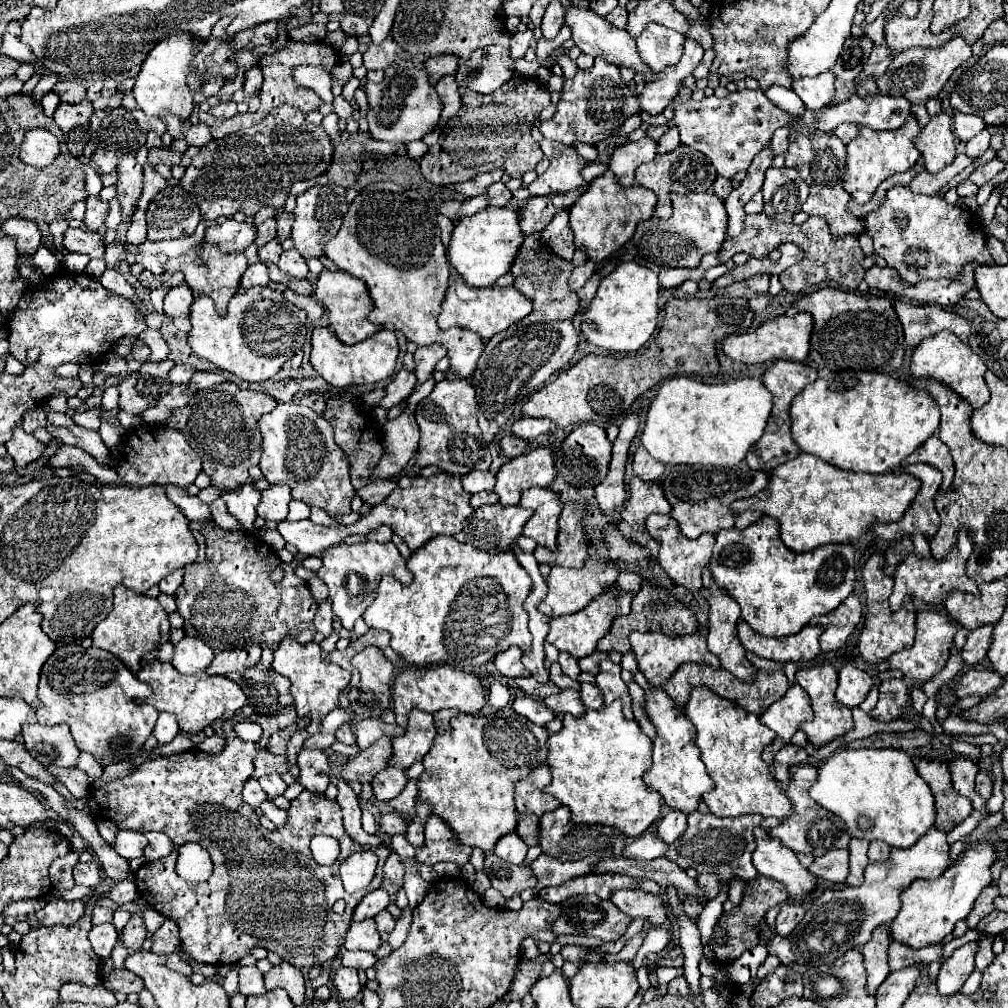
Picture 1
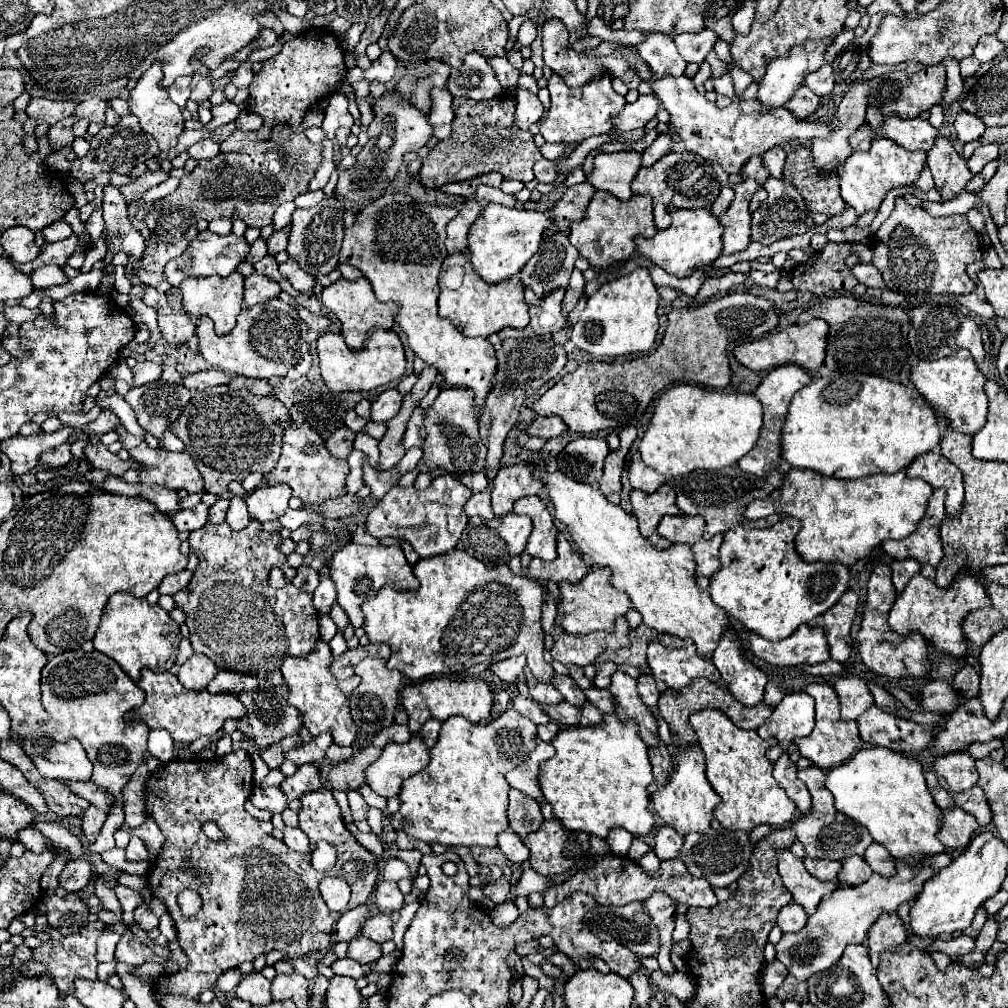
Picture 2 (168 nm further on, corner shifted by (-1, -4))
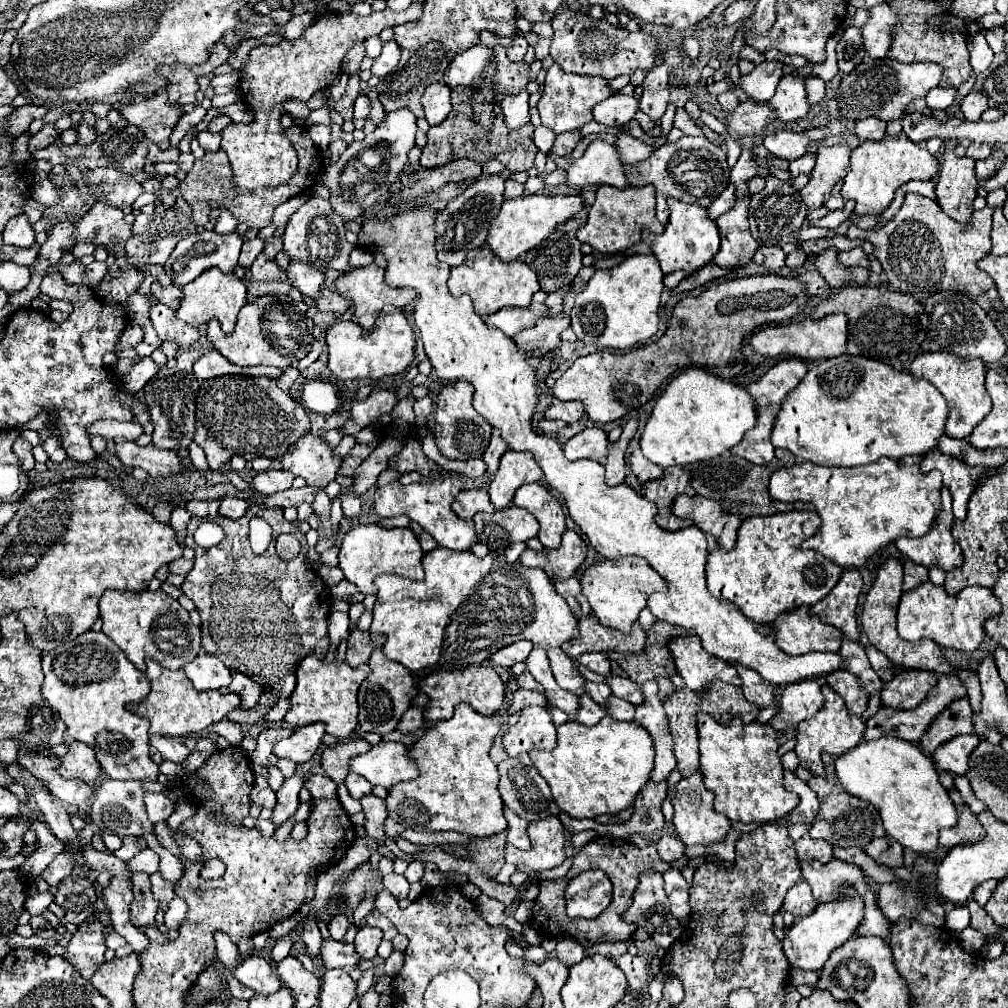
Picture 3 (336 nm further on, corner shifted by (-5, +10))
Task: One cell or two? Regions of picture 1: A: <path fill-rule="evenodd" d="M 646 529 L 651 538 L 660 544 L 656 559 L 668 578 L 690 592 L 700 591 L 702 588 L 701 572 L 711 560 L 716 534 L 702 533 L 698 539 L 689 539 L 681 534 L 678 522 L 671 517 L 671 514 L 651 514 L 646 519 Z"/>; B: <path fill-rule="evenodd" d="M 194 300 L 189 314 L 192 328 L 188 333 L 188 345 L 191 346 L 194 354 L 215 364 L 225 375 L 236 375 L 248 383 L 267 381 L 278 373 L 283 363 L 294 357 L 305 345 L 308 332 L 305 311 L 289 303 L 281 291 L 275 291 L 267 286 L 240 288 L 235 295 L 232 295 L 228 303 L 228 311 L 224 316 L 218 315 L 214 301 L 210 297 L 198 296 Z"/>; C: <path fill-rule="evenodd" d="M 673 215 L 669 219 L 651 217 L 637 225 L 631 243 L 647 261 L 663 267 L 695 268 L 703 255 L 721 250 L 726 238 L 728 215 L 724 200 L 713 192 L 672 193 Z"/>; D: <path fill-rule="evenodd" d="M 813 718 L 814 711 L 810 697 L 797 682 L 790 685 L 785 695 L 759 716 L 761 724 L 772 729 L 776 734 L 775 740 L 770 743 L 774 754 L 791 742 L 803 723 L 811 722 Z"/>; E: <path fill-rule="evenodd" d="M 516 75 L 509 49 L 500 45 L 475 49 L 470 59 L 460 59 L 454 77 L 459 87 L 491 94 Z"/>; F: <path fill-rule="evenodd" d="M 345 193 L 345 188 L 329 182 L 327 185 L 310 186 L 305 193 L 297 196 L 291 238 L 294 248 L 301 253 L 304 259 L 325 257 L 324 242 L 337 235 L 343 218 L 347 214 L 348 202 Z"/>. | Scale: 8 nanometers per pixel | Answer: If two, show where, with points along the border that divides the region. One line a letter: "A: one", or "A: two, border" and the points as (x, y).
A: one
B: one
C: one
D: one
E: one
F: one

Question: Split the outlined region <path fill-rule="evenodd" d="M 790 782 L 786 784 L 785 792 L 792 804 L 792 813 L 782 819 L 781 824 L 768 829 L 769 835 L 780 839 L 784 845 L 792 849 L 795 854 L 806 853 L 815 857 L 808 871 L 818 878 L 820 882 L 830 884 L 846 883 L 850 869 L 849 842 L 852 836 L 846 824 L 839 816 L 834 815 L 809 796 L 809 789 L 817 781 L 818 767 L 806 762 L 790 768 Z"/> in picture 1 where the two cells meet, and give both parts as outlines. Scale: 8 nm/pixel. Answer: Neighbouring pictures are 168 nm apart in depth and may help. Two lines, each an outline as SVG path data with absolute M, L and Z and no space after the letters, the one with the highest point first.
M806 762L790 768L790 782L786 784L785 792L792 804L792 813L782 819L781 824L768 829L769 835L780 839L784 845L792 849L795 854L806 853L815 858L825 855L833 849L848 849L852 836L846 824L839 816L834 815L809 796L809 789L817 781L818 767Z
M833 849L815 858L808 871L820 882L830 884L846 883L850 869L849 850Z

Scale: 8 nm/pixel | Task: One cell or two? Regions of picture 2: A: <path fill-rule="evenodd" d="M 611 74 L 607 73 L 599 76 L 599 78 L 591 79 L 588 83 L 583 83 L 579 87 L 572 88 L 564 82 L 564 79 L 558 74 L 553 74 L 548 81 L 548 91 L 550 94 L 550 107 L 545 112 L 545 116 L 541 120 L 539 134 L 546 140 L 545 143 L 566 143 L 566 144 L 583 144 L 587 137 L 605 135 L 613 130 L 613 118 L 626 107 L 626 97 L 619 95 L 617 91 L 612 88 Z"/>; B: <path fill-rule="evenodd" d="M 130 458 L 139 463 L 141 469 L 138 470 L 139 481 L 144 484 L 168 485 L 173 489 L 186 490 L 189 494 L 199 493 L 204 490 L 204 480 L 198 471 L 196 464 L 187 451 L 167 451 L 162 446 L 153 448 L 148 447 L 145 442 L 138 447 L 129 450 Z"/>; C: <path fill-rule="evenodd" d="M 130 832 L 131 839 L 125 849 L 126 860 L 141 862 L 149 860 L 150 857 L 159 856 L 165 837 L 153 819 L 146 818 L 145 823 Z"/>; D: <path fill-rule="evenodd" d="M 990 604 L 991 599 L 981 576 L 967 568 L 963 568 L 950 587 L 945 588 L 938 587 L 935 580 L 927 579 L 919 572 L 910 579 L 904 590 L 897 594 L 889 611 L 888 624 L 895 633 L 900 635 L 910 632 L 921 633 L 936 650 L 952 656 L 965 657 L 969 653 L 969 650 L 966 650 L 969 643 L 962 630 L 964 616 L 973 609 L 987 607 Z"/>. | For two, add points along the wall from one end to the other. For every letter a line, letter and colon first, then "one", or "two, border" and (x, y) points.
A: one
B: one
C: two, border (131, 834), (135, 834), (141, 840), (150, 856)
D: one

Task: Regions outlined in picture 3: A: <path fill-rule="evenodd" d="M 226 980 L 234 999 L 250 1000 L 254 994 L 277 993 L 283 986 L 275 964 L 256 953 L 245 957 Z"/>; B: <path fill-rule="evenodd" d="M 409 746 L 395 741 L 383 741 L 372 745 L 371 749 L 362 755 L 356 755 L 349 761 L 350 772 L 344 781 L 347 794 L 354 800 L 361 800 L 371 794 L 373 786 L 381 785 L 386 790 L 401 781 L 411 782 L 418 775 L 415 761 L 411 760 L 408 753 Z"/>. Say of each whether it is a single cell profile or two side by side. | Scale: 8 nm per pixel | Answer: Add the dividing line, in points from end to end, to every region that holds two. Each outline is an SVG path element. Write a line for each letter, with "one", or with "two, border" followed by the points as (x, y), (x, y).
A: two, border (231, 975), (249, 986), (255, 993)
B: two, border (350, 772), (353, 771), (363, 776), (373, 785)

